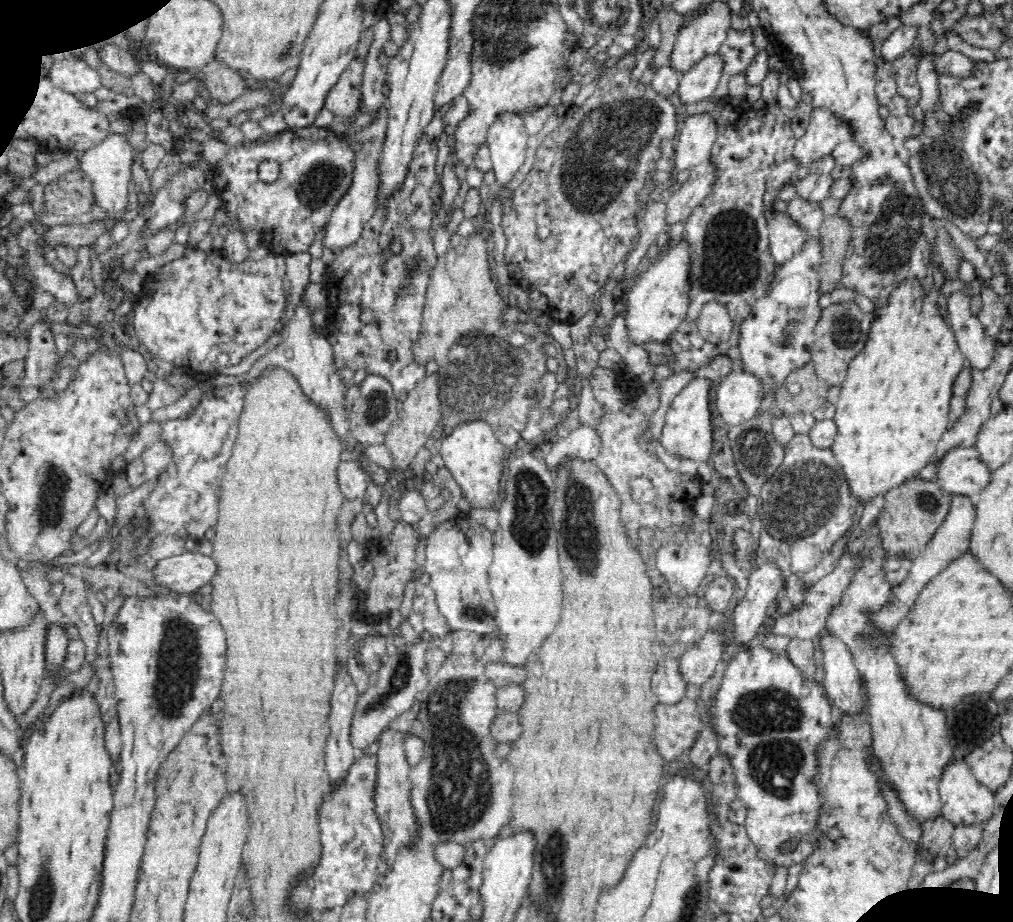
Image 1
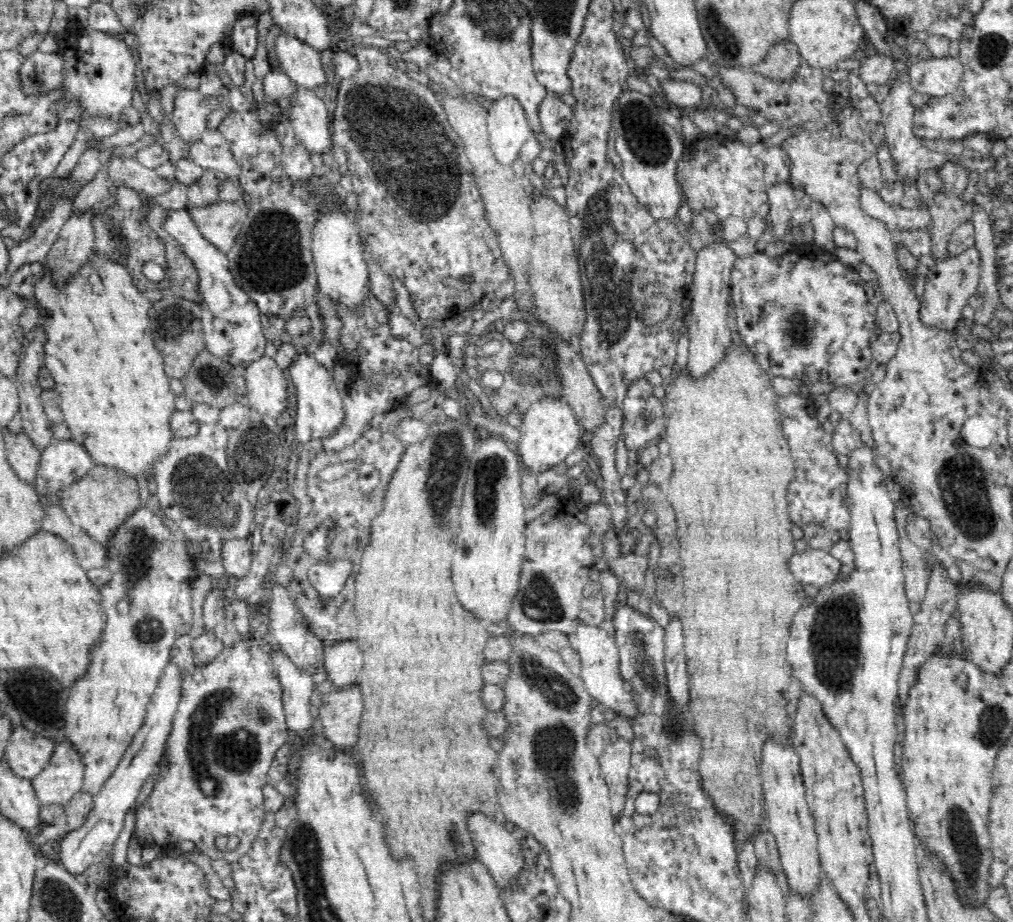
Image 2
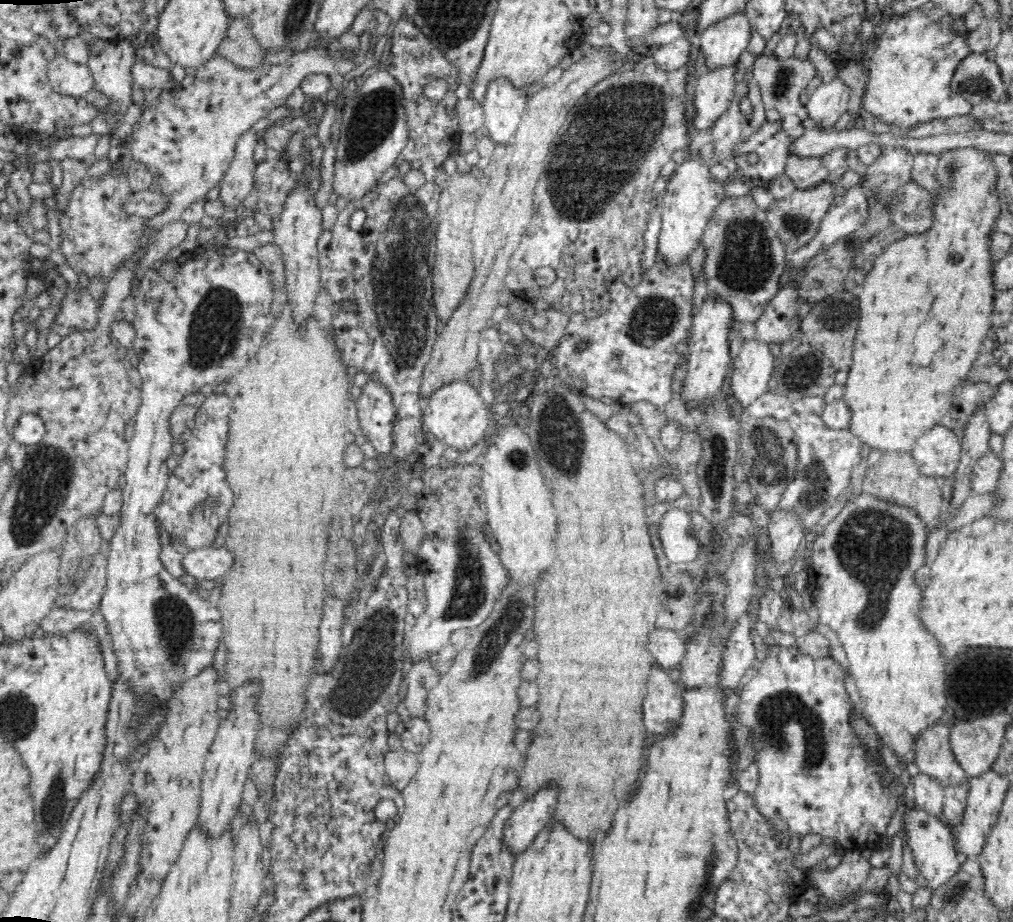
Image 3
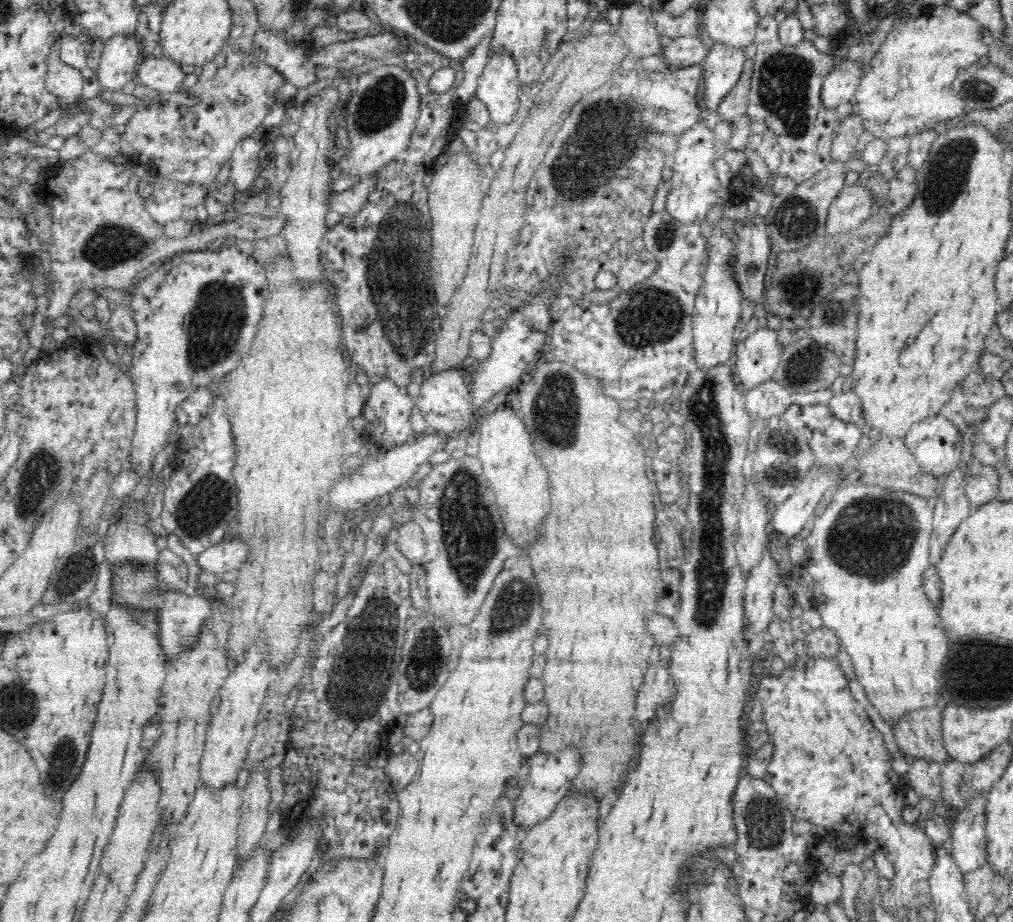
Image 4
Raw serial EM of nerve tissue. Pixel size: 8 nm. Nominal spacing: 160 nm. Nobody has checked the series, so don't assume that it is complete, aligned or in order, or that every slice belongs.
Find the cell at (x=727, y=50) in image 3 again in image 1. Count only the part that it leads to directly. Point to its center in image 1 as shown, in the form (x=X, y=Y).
(x=699, y=83)

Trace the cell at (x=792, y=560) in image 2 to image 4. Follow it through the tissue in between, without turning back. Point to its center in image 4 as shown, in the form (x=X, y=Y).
(x=228, y=556)

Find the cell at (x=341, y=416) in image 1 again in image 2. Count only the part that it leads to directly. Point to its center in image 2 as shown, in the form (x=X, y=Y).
(x=709, y=336)

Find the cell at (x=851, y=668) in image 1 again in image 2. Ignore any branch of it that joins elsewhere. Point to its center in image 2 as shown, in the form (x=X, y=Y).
(x=80, y=848)

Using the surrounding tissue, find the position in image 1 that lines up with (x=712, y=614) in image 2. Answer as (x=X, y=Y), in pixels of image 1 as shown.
(x=300, y=614)

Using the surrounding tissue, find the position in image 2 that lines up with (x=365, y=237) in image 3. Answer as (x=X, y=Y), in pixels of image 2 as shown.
(x=647, y=237)

